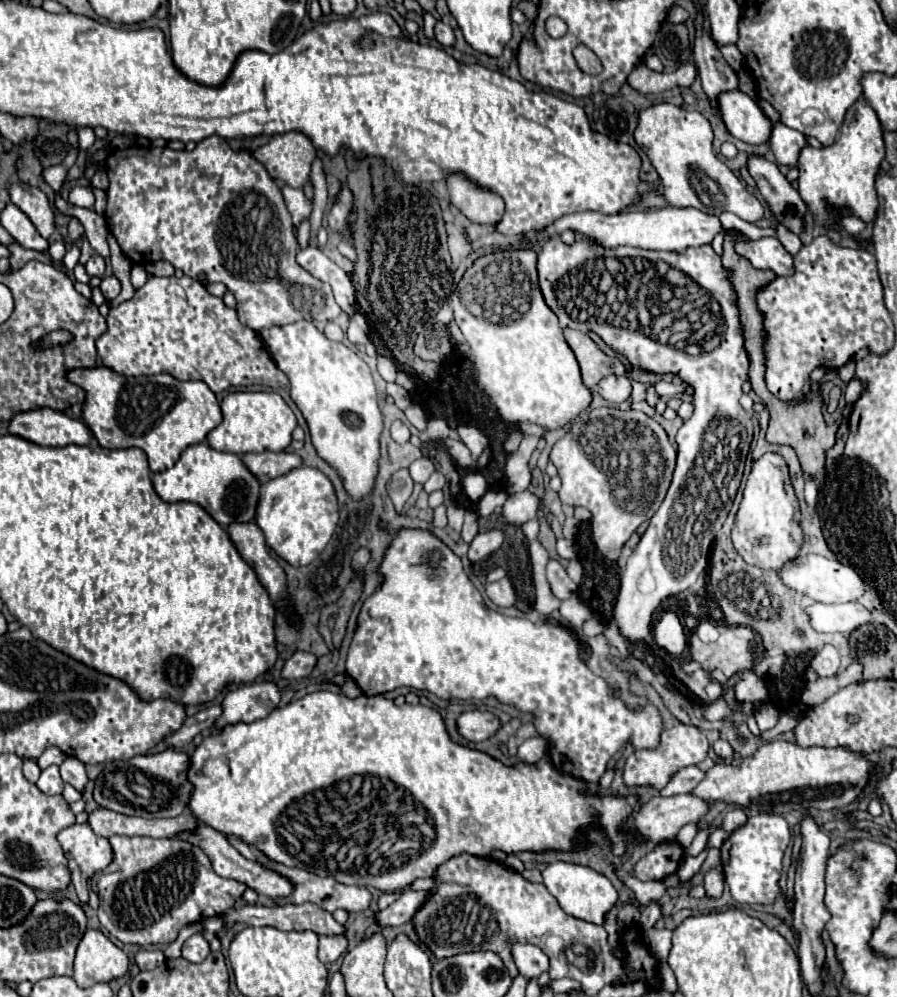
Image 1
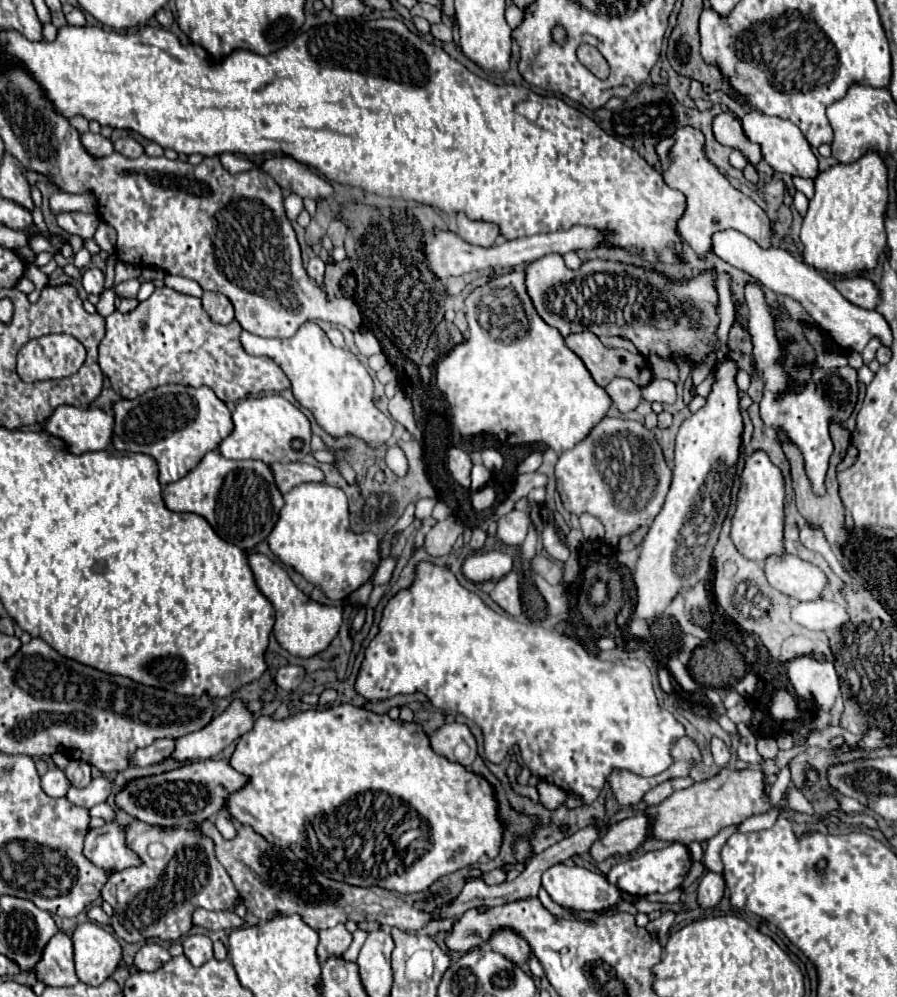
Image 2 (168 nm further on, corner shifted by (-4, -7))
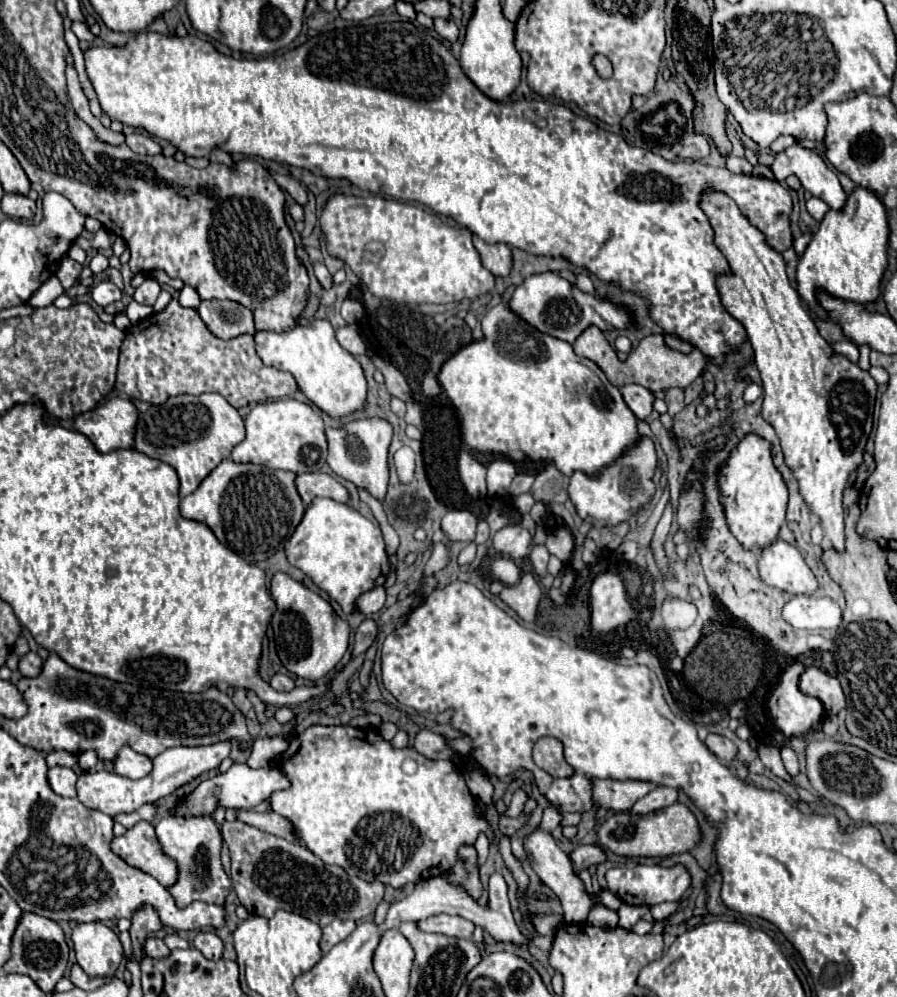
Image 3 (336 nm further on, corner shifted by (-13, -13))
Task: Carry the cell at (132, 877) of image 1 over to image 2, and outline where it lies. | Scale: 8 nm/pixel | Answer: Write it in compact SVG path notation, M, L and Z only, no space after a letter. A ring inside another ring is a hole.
M134 821L126 833L126 845L140 857L142 865L124 869L124 871L116 871L108 877L106 885L102 887L102 899L108 901L114 909L114 915L110 917L110 925L114 929L114 933L124 939L126 943L142 943L148 939L160 939L160 941L178 941L184 935L188 935L188 931L192 929L192 913L194 909L202 907L202 909L210 909L210 911L226 911L226 909L234 909L236 899L238 899L238 891L234 889L234 883L230 881L230 875L226 873L226 869L220 865L220 861L214 857L214 845L210 839L202 837L196 831L186 831L186 829L178 829L178 831L166 831L162 827L152 827L148 823L142 821ZM160 843L164 845L166 853L162 857L152 857L150 855L150 845Z

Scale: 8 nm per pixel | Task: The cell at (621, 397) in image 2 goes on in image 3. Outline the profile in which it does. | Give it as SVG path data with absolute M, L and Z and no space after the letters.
M623 385L621 395L637 419L647 419L653 411L653 393L643 385Z

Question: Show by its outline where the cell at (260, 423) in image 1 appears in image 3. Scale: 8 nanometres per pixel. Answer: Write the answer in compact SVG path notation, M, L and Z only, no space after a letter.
M281 399L261 403L245 417L247 437L233 449L233 461L257 463L269 469L285 469L297 475L321 471L327 457L327 439L323 431L323 419L297 399Z

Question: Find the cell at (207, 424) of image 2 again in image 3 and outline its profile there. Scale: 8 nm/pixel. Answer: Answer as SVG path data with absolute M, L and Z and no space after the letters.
M203 393L203 395L177 395L167 399L165 405L159 405L159 411L151 411L143 413L139 423L137 423L137 433L135 433L135 449L169 463L181 479L181 497L187 497L189 493L193 493L199 483L223 461L231 457L231 449L241 443L245 439L245 427L243 427L243 419L237 413L235 407L231 407L225 397L221 397L219 393Z

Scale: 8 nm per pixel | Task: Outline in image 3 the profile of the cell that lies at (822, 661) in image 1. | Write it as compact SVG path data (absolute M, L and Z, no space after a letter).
M817 667L805 669L799 681L799 689L807 695L821 699L827 713L839 713L847 707L846 697L837 677L831 677Z

